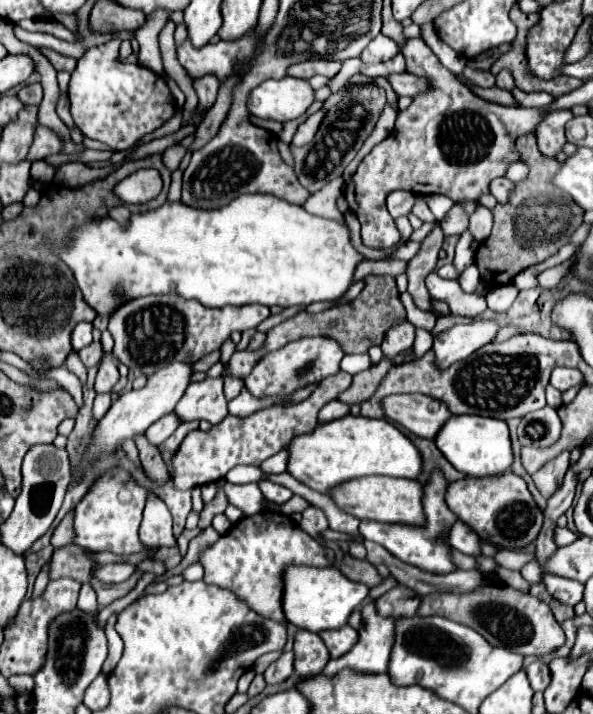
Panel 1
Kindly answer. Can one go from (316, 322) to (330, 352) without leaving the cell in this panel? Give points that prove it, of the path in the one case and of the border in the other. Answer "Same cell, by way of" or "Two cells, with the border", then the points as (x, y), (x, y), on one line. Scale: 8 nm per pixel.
Two cells, with the border (271, 354), (272, 351), (282, 349), (282, 347), (285, 347), (292, 341), (318, 335), (336, 339), (345, 354)

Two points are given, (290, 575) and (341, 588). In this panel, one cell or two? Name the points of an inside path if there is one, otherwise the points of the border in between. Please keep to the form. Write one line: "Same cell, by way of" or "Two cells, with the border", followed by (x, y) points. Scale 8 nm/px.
Same cell, by way of (323, 601)

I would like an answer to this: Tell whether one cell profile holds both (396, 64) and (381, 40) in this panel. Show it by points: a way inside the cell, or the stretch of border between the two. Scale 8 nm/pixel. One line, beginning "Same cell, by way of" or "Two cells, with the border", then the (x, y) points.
Two cells, with the border (365, 65), (368, 66), (383, 63), (384, 61), (388, 61), (388, 59), (392, 59), (392, 57), (395, 57), (399, 52), (401, 52)

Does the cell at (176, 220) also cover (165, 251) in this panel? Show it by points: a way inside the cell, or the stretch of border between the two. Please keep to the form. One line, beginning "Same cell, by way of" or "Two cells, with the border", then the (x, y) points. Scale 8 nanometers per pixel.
Same cell, by way of (168, 236)

